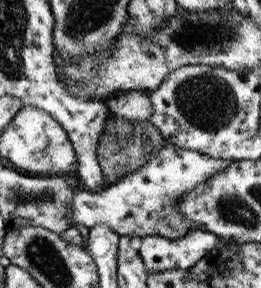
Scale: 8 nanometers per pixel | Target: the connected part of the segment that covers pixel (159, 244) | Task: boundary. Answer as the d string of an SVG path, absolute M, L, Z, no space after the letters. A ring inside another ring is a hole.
M191 230L186 236L170 241L160 236L148 236L137 241L139 255L148 270L164 272L171 268L189 269L220 242L217 235Z

